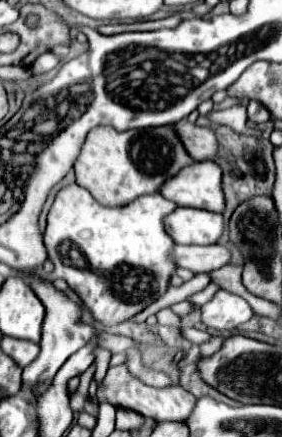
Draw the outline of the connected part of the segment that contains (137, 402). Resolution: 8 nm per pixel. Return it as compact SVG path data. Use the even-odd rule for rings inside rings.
M118 365L118 367L110 367L108 375L104 379L104 385L98 389L98 395L94 399L96 403L100 401L110 401L112 405L124 407L124 409L132 409L148 419L154 421L186 421L186 417L190 417L190 413L194 411L194 403L196 397L192 393L188 393L184 387L146 387L142 381L138 381L128 369L126 365Z

